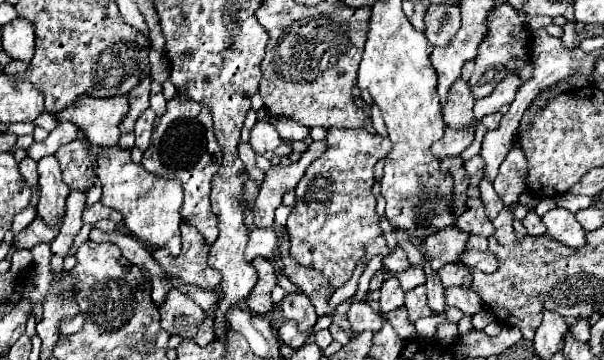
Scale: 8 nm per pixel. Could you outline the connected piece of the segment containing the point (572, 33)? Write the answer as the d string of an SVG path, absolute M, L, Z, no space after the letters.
M566 22L566 26L564 26L562 44L564 44L566 48L570 48L570 50L578 48L578 34L576 34L576 30L574 30L574 24L572 24L572 22Z

